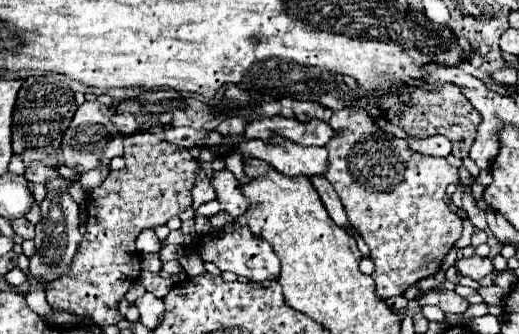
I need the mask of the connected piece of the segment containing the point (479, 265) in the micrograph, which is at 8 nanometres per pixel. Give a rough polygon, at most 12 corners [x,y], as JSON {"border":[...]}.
{"border":[[488,257],[456,261],[462,275],[480,281],[494,271]]}

